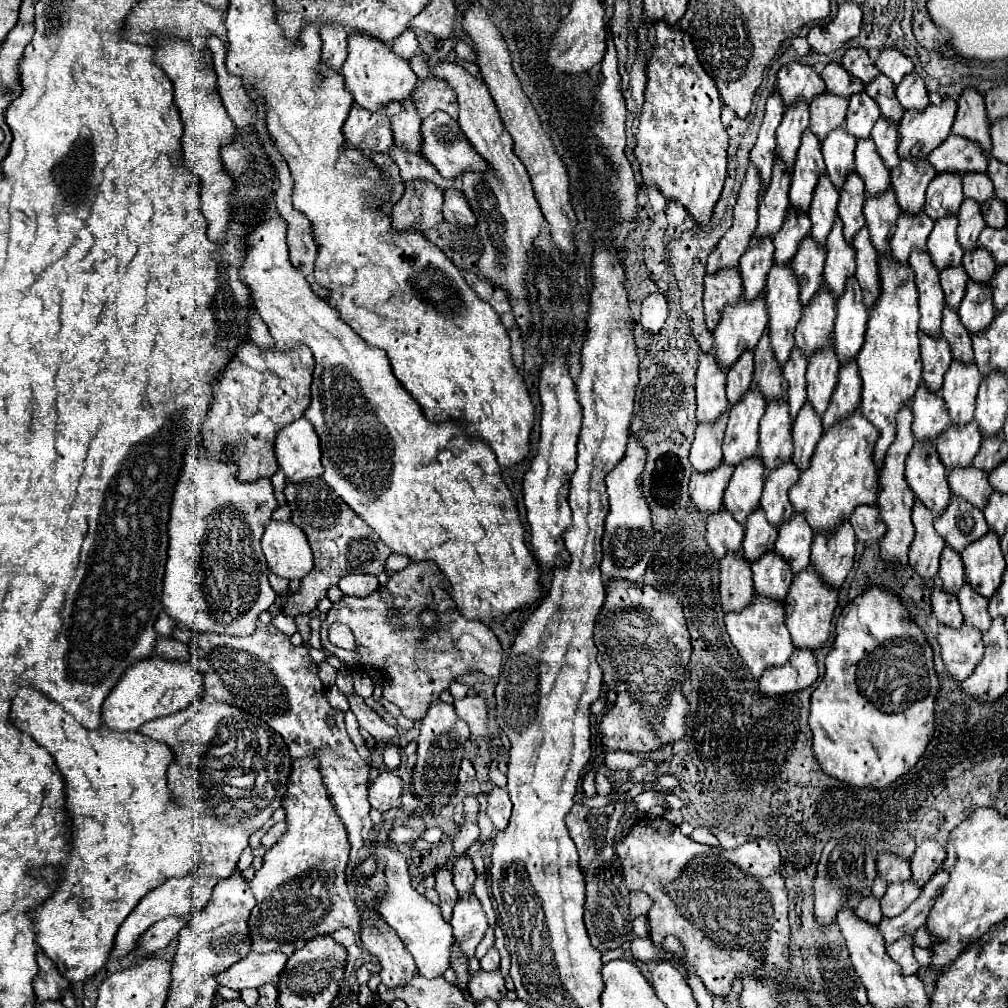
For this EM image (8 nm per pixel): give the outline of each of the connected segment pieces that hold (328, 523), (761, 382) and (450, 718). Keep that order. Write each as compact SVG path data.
M322 478L286 484L284 496L292 510L292 522L304 530L308 542L312 542L314 552L314 568L302 578L300 590L288 598L284 614L294 618L296 614L312 612L318 602L326 596L328 588L336 586L338 580L346 574L378 576L386 572L386 560L392 550L360 516L356 516L356 512L328 484L324 484Z
M766 332L754 350L754 362L756 362L754 386L762 392L764 400L766 402L784 400L786 384L782 378L782 368L778 366L776 358L774 358L774 352L770 348L770 340L768 340Z
M436 700L430 704L422 726L420 726L420 736L418 736L418 760L412 772L412 784L410 790L412 794L420 800L420 806L408 816L408 820L402 826L396 826L392 832L392 842L396 844L406 844L406 842L414 842L416 838L420 838L426 828L428 822L424 820L424 816L434 816L436 810L444 808L450 804L450 800L456 794L456 784L458 784L458 770L460 770L460 762L462 762L462 752L464 752L464 742L470 738L468 726L456 716L454 706L446 704L442 700Z

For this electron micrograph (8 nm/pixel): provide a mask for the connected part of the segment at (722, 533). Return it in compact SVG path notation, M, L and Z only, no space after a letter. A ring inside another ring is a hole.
M720 510L706 520L706 544L712 548L716 558L724 558L728 552L742 550L744 528L732 518L730 512Z

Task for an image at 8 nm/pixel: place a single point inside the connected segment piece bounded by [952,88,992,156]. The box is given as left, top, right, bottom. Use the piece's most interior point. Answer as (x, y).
(971, 122)

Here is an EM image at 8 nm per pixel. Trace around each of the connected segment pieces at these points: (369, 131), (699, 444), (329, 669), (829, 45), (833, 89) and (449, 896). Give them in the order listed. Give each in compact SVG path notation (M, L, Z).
M356 104L350 110L342 132L346 146L362 152L388 154L394 146L390 118L384 112L368 112Z
M728 412L712 424L698 424L696 438L690 448L690 464L696 472L710 472L712 468L718 468L722 464L720 446L726 422L728 422Z
M328 662L318 664L318 676L320 676L320 680L322 680L322 684L324 684L326 688L334 686L334 682L336 682L336 674L338 674L338 670L336 670L334 666L330 666Z
M844 2L838 8L834 20L830 20L822 28L812 28L808 34L808 44L816 54L832 54L842 48L850 38L860 34L862 12L856 4Z
M830 62L826 64L826 68L822 70L822 80L826 82L826 92L828 94L836 94L840 98L850 98L856 92L862 92L864 86L860 80L856 80L854 76L850 76L840 64Z
M436 868L434 870L434 878L436 878L436 892L440 896L440 910L444 920L452 918L452 908L458 900L458 892L452 884L452 872L448 868Z

